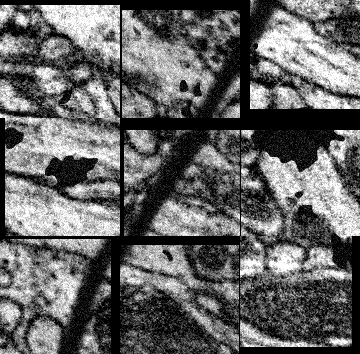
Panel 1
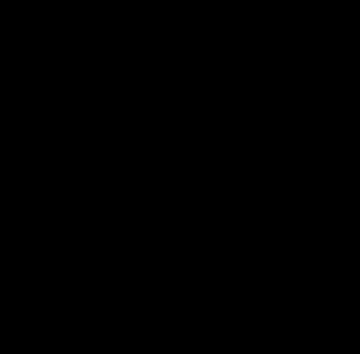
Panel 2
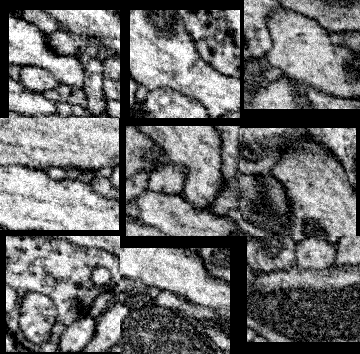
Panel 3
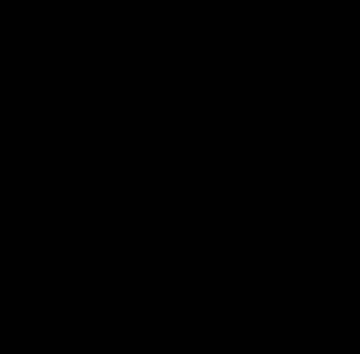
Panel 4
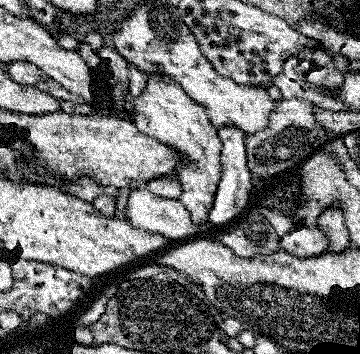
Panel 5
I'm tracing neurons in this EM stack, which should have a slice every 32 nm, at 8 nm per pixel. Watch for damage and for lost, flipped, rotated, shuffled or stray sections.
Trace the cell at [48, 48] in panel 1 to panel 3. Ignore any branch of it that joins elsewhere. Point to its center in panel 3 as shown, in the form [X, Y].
[62, 41]

